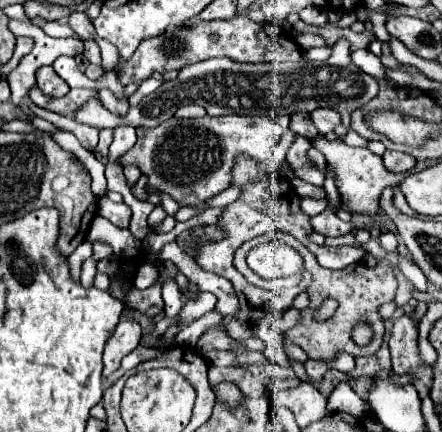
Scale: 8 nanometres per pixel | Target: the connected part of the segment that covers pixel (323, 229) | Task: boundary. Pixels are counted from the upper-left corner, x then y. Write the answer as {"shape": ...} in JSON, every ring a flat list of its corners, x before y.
{"shape":[[324,209,320,215,310,217,310,225,314,231,322,233,324,237,340,237,352,229,352,223,344,223,336,217,334,209]]}

